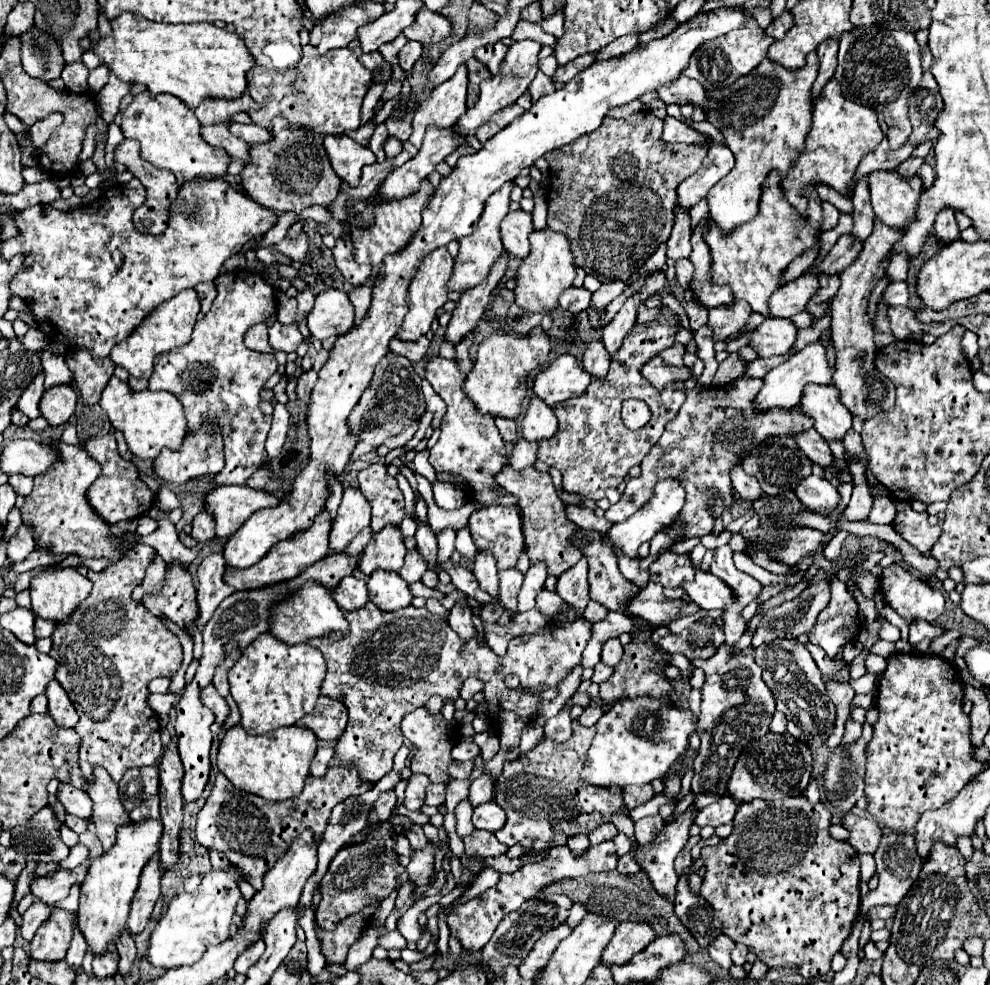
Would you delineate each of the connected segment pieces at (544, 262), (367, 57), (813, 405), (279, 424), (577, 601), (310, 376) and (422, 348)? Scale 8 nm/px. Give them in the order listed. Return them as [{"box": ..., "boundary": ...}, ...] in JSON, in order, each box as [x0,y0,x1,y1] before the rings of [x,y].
[{"box":[516,228,576,312],"boundary":[[[550,228],[534,230],[530,236],[530,254],[522,258],[518,270],[516,270],[516,304],[526,312],[552,312],[552,308],[558,306],[558,296],[566,288],[572,286],[572,280],[576,276],[574,268],[574,256],[570,252],[570,242],[562,232],[554,232]]]},{"box":[358,52,392,84],"boundary":[[[372,52],[372,54],[362,54],[360,58],[358,58],[362,64],[364,64],[364,68],[368,68],[370,72],[374,72],[374,70],[382,70],[382,74],[380,74],[380,78],[376,80],[376,78],[372,78],[372,84],[378,84],[378,82],[388,82],[390,80],[390,76],[392,76],[392,68],[390,68],[390,64],[384,60],[384,56],[380,54],[380,52]]]},{"box":[796,384,852,440],"boundary":[[[808,384],[796,408],[812,418],[814,428],[826,440],[842,440],[848,426],[852,426],[852,414],[840,404],[840,392],[832,384]]]},{"box":[266,404,288,458],"boundary":[[[274,404],[272,406],[274,412],[272,412],[272,430],[268,434],[268,440],[266,440],[266,452],[270,458],[278,456],[280,450],[282,450],[282,444],[286,440],[286,432],[288,432],[288,410],[286,406],[282,404]]]},{"box":[558,560,590,616],"boundary":[[[580,560],[576,562],[570,570],[558,576],[558,596],[566,600],[576,614],[582,616],[586,602],[590,600],[588,596],[588,562]]]},{"box":[296,370,316,402],"boundary":[[[308,370],[304,372],[300,378],[298,378],[298,386],[296,386],[296,394],[298,394],[298,400],[302,402],[310,402],[310,392],[316,384],[316,372],[314,370]]]},{"box":[390,336,430,362],"boundary":[[[422,336],[416,342],[404,342],[404,340],[392,338],[390,350],[396,352],[396,354],[400,354],[400,356],[406,356],[410,362],[420,362],[426,356],[428,346],[430,346],[430,340],[426,336]]]}]

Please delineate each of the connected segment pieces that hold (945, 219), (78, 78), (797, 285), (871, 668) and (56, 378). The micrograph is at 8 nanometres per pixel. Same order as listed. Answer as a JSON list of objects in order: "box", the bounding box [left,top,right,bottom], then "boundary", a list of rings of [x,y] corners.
[{"box":[934,208,960,244],"boundary":[[[944,208],[944,212],[940,212],[936,216],[936,224],[934,224],[934,234],[936,234],[936,242],[938,244],[946,244],[948,240],[954,240],[960,230],[958,224],[954,220],[954,212],[950,208]]]},{"box":[62,60,88,92],"boundary":[[[78,60],[76,64],[66,64],[66,68],[62,70],[62,80],[66,84],[66,88],[70,92],[86,92],[88,88],[88,68],[84,66],[82,60]]]},{"box":[768,268,818,318],"boundary":[[[810,268],[798,280],[792,280],[780,286],[772,294],[772,298],[768,300],[768,316],[770,318],[790,318],[802,312],[816,290],[818,290],[818,278]]]},{"box":[865,654,887,674],"boundary":[[[869,654],[865,660],[868,673],[882,674],[887,667],[887,660],[883,656]]]},{"box":[42,344,72,388],"boundary":[[[50,344],[42,352],[42,372],[44,372],[44,388],[52,388],[56,384],[70,384],[72,372],[66,366],[66,348],[64,344]]]}]

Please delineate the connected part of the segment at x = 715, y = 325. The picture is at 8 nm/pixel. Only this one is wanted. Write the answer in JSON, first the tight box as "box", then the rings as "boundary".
{"box":[708,302,752,342],"boundary":[[[734,302],[732,310],[712,308],[708,312],[710,312],[708,326],[714,330],[714,342],[720,342],[734,336],[746,324],[752,308],[746,302]]]}

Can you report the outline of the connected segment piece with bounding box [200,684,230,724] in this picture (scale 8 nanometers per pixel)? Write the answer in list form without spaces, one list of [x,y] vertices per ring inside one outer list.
[[[208,684],[208,686],[200,692],[200,702],[214,712],[218,724],[222,724],[222,722],[228,718],[228,714],[230,714],[230,708],[228,708],[226,700],[216,692],[216,688],[212,688],[212,684]]]

